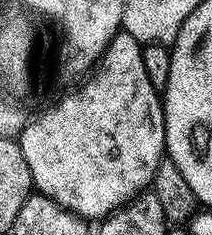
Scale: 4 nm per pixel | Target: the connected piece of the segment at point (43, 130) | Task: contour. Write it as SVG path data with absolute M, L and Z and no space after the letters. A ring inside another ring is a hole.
M119 31L112 43L108 43L93 76L83 80L79 84L83 85L75 93L68 94L59 105L52 106L47 113L39 112L20 130L20 144L34 180L33 188L78 217L105 219L133 201L139 193L147 192L158 164L164 160L166 116L162 113L159 90L149 81L142 50L142 42Z

